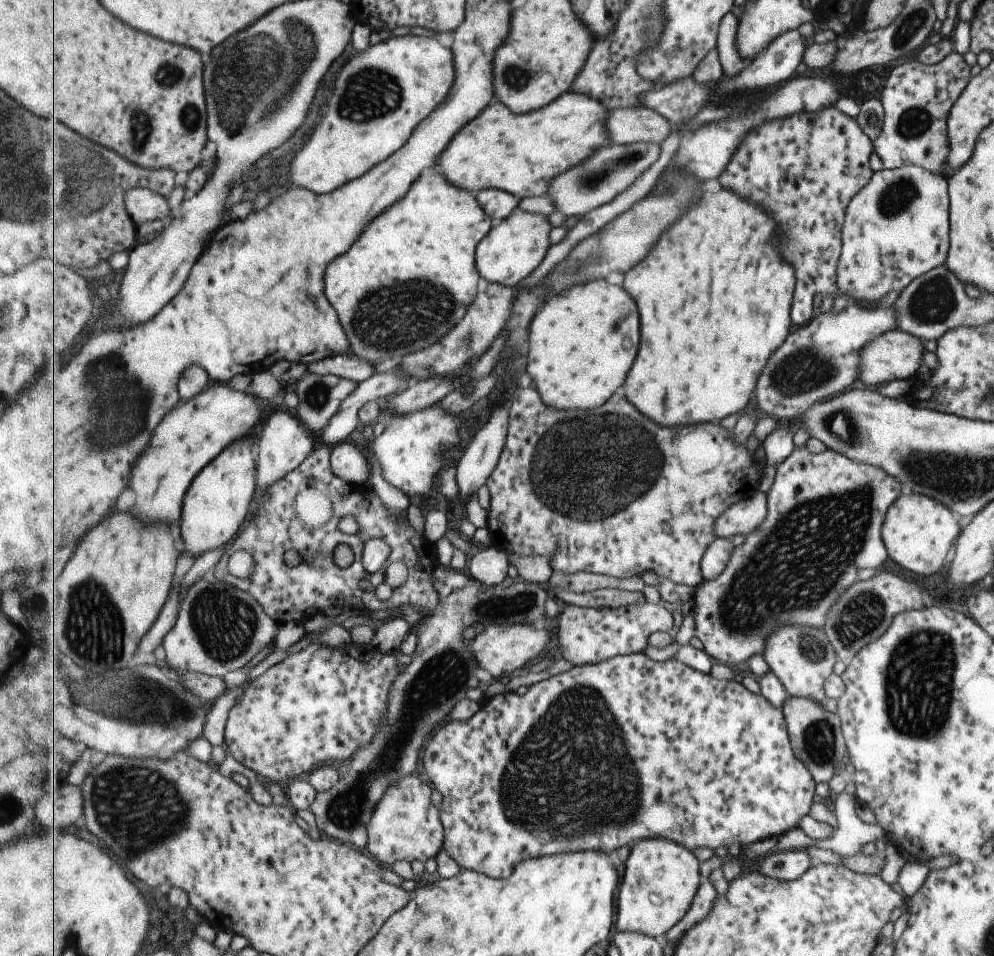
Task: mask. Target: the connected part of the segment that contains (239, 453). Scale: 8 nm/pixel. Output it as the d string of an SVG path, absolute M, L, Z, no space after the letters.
M248 437L229 445L213 462L201 470L185 494L185 506L179 534L184 541L185 554L197 558L209 550L230 544L246 523L253 494L258 490L258 460L253 456L253 444Z

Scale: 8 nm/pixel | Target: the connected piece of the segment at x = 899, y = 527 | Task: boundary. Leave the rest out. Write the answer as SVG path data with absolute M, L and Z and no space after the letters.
M915 493L897 497L888 506L881 526L881 538L887 556L901 568L923 576L939 570L949 544L959 533L951 511L944 504Z

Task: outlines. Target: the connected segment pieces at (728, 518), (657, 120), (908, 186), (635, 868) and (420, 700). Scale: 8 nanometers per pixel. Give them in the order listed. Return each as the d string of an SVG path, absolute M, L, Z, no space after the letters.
M759 490L752 497L734 504L719 517L716 533L719 537L731 539L742 534L746 537L755 532L768 515L768 493Z
M649 107L611 110L607 121L612 144L659 143L674 132L672 122Z
M905 165L896 169L883 169L873 172L873 176L867 181L866 186L859 191L857 195L849 202L845 210L845 222L841 230L841 254L838 258L837 269L837 294L847 292L852 299L863 305L875 305L888 294L890 290L903 290L909 282L928 270L939 266L945 262L947 254L947 176L939 176L936 173L930 173L921 167Z
M648 837L631 847L619 889L617 930L648 934L663 939L690 912L703 878L699 876L702 863L689 847L665 837Z
M440 564L435 569L434 577L440 594L438 608L434 610L431 618L423 624L419 622L419 626L417 626L419 635L417 652L407 659L407 670L404 668L400 677L393 683L387 715L388 722L367 748L357 751L350 759L340 762L338 767L341 780L335 788L318 793L316 801L313 803L311 811L321 835L365 848L368 843L368 822L387 787L415 772L415 768L419 764L419 750L430 740L431 734L437 732L436 726L440 726L440 722L446 719L451 708L459 700L465 698L466 690L478 687L487 677L472 655L469 640L463 636L465 630L474 629L479 624L485 628L493 625L509 626L519 623L535 625L547 619L545 604L547 604L547 596L552 596L552 594L547 592L546 587L541 583L532 583L518 578L510 586L487 586L473 578L468 572L455 570L450 565Z

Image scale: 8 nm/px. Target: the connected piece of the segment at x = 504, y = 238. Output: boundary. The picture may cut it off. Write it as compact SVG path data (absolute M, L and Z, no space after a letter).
M516 211L479 243L476 262L484 283L503 283L514 287L533 274L546 260L553 246L550 234L554 230L549 217L539 212Z

